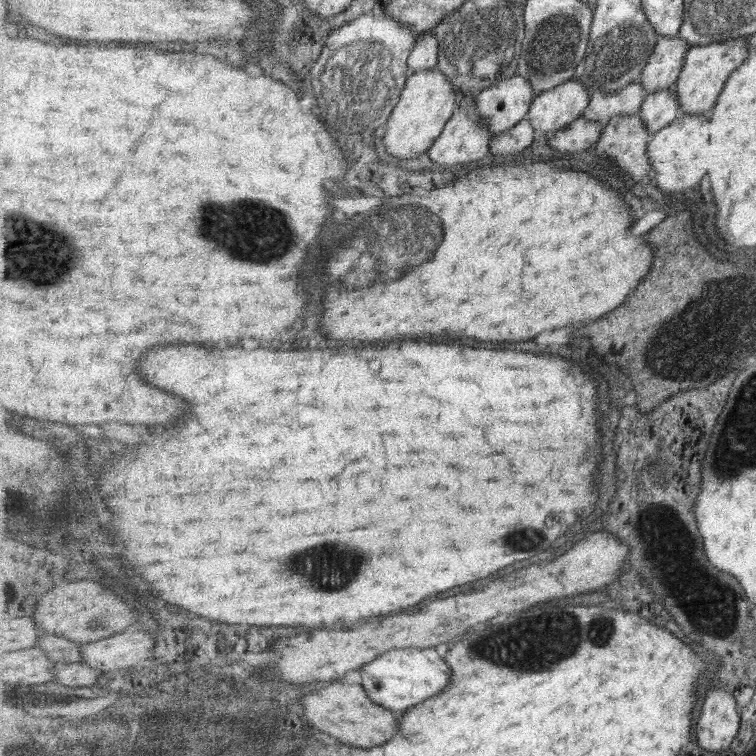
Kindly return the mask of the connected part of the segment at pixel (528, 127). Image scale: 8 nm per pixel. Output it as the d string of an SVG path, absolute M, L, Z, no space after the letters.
M528 117L521 120L519 124L516 124L511 130L507 132L501 132L496 136L493 136L491 141L491 154L497 154L497 156L507 156L507 154L520 154L529 148L535 140L535 132L533 132L533 124Z

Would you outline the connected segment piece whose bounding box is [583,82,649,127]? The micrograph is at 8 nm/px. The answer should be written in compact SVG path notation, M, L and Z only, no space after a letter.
M639 82L627 84L627 88L617 90L602 88L599 92L592 94L591 102L583 116L591 122L601 122L606 127L615 115L641 112L647 94L649 92Z

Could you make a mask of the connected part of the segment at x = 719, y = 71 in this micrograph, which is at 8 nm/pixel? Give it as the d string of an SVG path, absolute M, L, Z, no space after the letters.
M742 37L739 40L727 40L726 44L695 45L687 51L687 60L676 82L681 114L704 114L710 113L712 109L715 110L719 95L733 71L743 66L747 57L751 55L748 42L749 37Z

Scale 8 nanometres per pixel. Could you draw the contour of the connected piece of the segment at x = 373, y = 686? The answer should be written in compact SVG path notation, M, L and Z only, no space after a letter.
M434 647L431 648L393 648L389 652L365 664L360 669L362 684L367 689L369 697L391 709L395 713L402 714L410 708L427 702L429 698L435 698L447 690L447 686L453 680L451 666L437 654Z

